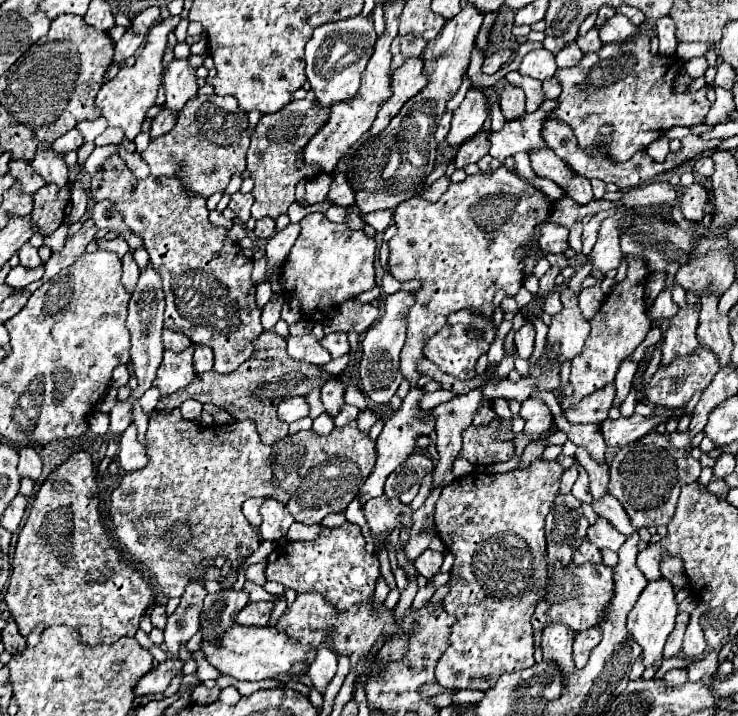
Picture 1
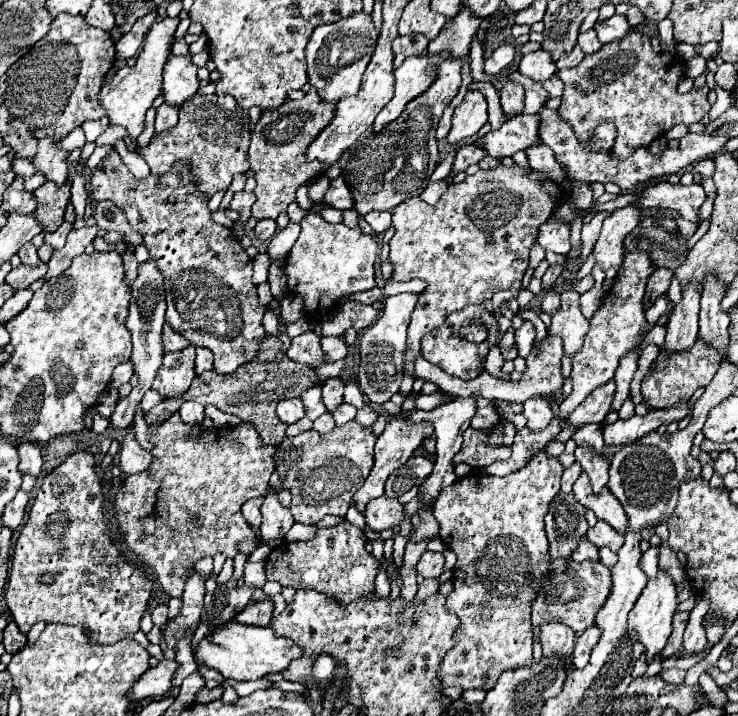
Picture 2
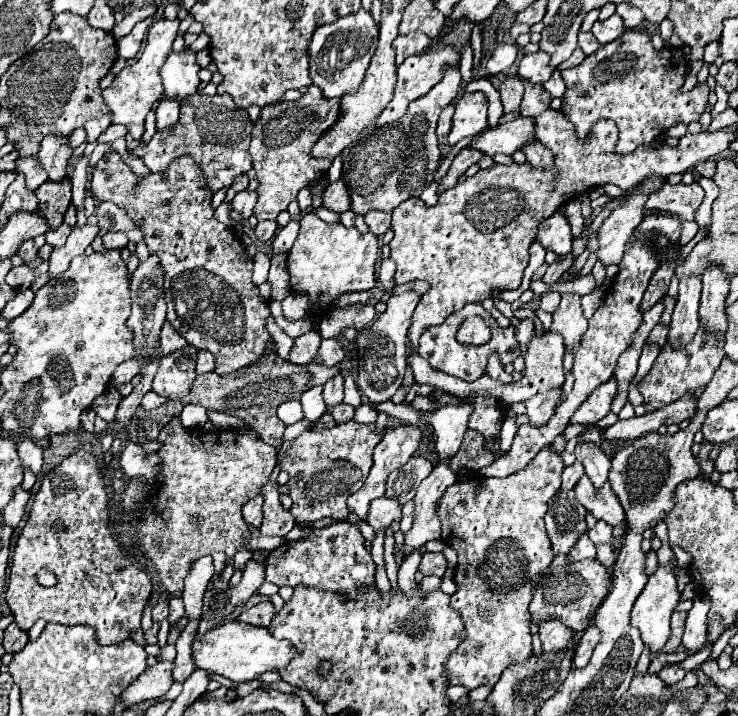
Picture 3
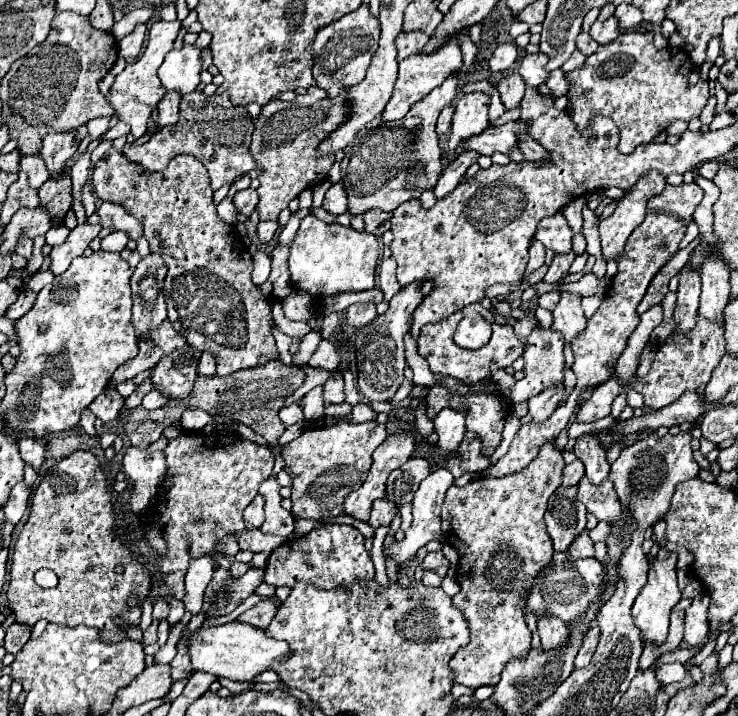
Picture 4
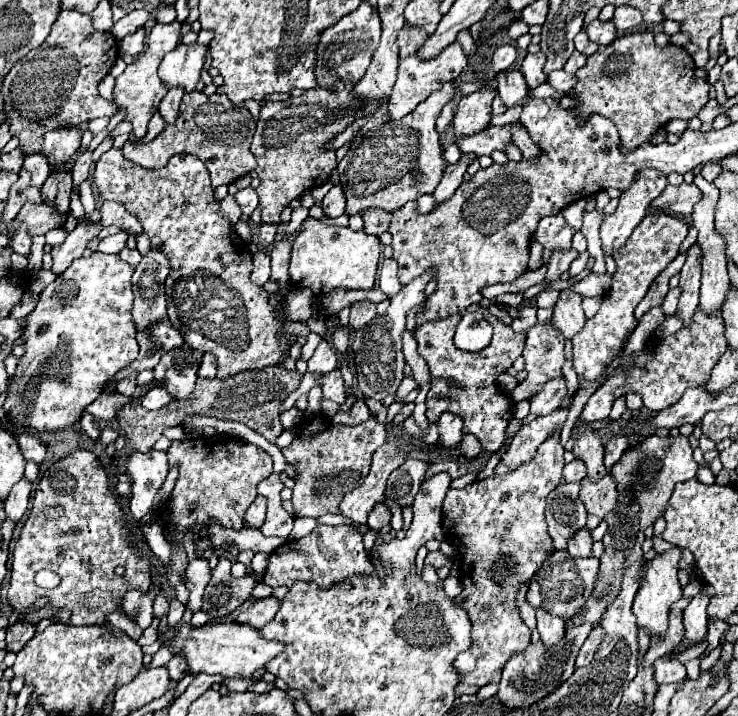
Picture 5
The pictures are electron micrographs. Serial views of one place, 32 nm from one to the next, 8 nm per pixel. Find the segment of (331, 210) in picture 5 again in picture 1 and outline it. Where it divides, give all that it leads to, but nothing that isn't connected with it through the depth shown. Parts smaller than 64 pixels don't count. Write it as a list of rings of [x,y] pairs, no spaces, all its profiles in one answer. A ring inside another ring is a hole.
[[[336,174],[334,176],[326,200],[330,200],[332,204],[336,204],[340,208],[350,208],[354,204],[354,192],[352,192],[352,188],[350,188],[350,184],[348,184],[344,174]]]

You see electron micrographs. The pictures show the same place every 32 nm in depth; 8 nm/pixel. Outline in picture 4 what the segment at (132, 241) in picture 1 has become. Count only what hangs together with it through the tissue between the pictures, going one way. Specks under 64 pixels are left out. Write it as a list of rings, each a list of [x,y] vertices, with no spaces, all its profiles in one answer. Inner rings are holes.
[[[102,202],[102,206],[98,208],[98,216],[100,216],[100,224],[104,228],[114,226],[116,230],[124,230],[130,238],[138,240],[142,236],[142,224],[130,216],[124,206],[116,204],[116,202]]]

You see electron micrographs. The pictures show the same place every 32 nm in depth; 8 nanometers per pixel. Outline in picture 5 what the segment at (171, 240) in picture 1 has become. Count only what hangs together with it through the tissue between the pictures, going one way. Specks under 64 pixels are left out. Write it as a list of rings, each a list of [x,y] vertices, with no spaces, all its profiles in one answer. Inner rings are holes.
[[[112,148],[96,162],[94,182],[98,186],[100,198],[122,202],[126,210],[142,222],[142,228],[152,242],[152,248],[160,248],[160,252],[168,256],[172,266],[166,280],[168,318],[192,348],[212,352],[218,358],[220,378],[228,378],[246,370],[260,370],[266,366],[284,364],[290,346],[296,342],[296,336],[288,336],[282,326],[282,322],[288,320],[286,296],[266,292],[262,286],[250,282],[250,248],[242,238],[236,236],[232,222],[220,214],[220,202],[214,198],[210,174],[196,156],[174,154],[164,168],[148,170],[132,164],[122,156],[118,148]],[[278,334],[288,338],[286,348],[280,348]]]

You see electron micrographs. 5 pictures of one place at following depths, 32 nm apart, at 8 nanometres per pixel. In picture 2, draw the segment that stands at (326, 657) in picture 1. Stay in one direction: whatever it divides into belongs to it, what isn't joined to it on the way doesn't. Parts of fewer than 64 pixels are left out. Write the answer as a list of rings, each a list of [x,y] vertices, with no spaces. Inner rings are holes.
[[[320,654],[312,668],[312,676],[319,684],[327,682],[332,676],[336,661],[328,654]]]

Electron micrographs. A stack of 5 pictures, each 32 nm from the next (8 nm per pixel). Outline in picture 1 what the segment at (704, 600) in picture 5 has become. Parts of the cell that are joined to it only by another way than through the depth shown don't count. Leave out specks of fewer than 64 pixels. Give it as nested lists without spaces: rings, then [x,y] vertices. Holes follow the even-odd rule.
[[[700,602],[692,614],[690,614],[690,622],[688,622],[688,628],[686,628],[686,634],[684,634],[684,644],[682,644],[682,652],[688,656],[688,658],[700,658],[704,652],[706,652],[706,640],[704,640],[704,632],[700,628],[700,616],[706,612],[706,604]]]

